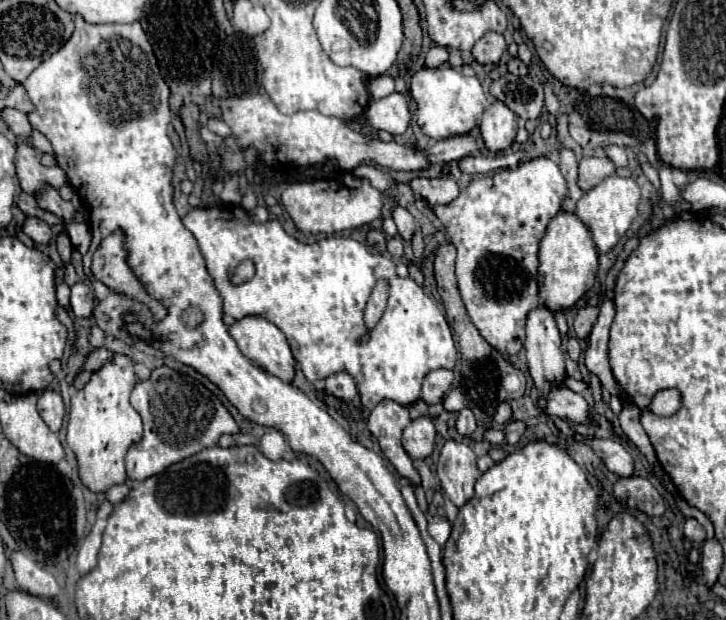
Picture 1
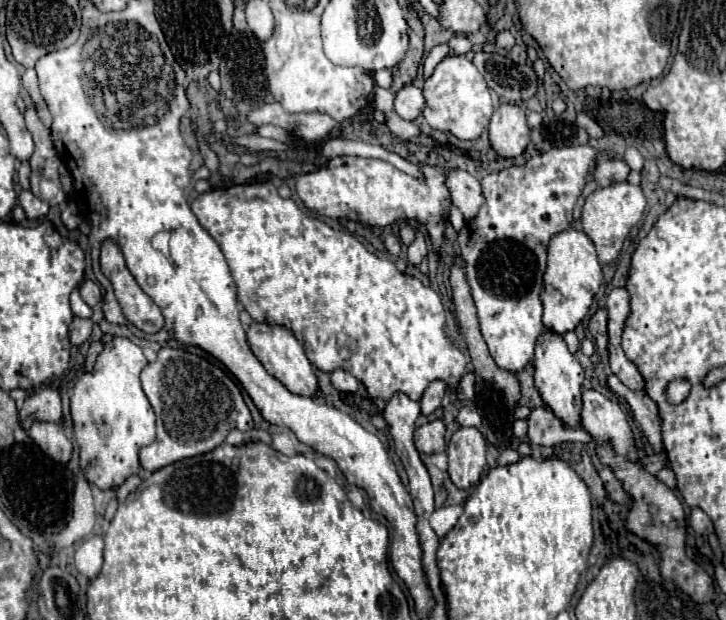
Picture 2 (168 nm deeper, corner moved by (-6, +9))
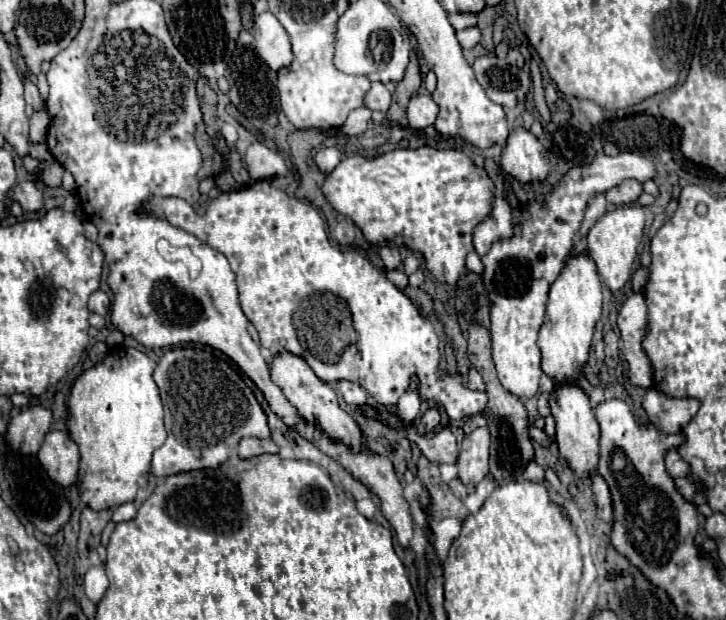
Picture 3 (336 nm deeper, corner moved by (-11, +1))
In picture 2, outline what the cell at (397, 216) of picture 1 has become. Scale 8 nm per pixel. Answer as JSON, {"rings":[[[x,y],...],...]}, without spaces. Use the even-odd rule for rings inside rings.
{"rings":[[[417,232],[417,240],[407,248],[407,262],[413,266],[419,266],[421,260],[427,254],[427,246],[425,246],[425,238],[421,232]]]}

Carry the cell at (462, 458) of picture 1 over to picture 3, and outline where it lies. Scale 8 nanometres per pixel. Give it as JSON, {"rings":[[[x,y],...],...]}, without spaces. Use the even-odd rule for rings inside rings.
{"rings":[[[476,428],[472,434],[466,434],[460,446],[460,456],[456,460],[458,478],[466,486],[476,486],[488,476],[488,450],[490,434],[488,428]]]}

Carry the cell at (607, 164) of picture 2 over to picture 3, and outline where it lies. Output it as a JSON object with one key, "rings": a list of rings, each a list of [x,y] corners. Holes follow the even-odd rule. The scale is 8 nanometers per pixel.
{"rings":[[[624,180],[622,184],[610,188],[606,192],[606,198],[608,202],[612,202],[614,206],[622,206],[622,204],[630,204],[630,202],[636,202],[636,198],[640,196],[642,192],[642,184],[638,180]]]}

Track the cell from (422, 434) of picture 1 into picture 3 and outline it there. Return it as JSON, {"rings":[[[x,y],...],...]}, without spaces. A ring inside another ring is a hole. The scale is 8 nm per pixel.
{"rings":[[[414,423],[406,426],[407,438],[416,442],[420,452],[430,460],[430,462],[448,462],[454,464],[458,458],[458,446],[456,438],[448,428],[442,428],[434,432],[432,436],[420,436]]]}

